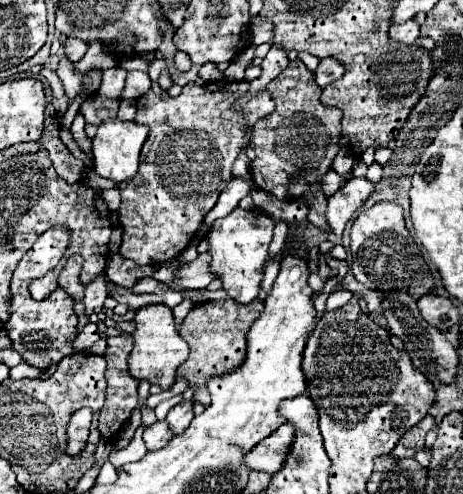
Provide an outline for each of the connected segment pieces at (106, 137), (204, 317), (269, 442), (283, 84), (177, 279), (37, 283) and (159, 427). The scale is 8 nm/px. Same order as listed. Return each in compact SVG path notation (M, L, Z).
M108 119L98 127L98 133L92 141L92 153L94 153L94 163L92 169L106 179L112 179L116 183L132 179L138 173L138 159L140 159L140 149L148 137L146 125L138 125L134 121L122 121L122 119Z
M218 299L218 301L206 301L194 307L180 329L180 337L190 345L190 357L178 367L176 377L186 377L190 387L194 389L194 399L202 405L208 405L208 387L206 381L216 375L232 373L246 355L246 333L250 325L260 317L262 313L262 301L252 301L250 305L238 305L230 299Z
M284 423L278 431L274 431L262 445L256 445L250 455L246 455L246 465L250 465L252 471L266 471L270 475L278 473L286 461L286 455L294 441L294 427L290 423Z
M300 59L290 61L290 65L268 83L268 91L276 101L276 111L252 129L252 147L256 151L252 179L258 189L274 193L278 199L288 199L288 181L304 177L310 181L310 191L302 197L310 205L308 221L322 231L332 231L326 221L326 197L318 181L332 167L334 155L340 149L342 111L320 103L318 97L322 89L316 85L314 73Z
M202 253L194 261L190 261L186 265L180 265L178 271L174 273L174 281L168 283L168 287L176 289L176 291L206 289L214 281L214 277L210 277L208 263L210 263L210 255Z
M63 259L60 265L58 265L54 270L48 271L44 277L32 281L32 285L30 285L30 293L32 293L32 297L34 297L36 301L46 299L46 297L48 297L48 295L58 287L58 275L64 267L65 260L66 259Z
M156 421L152 427L148 427L144 431L144 443L146 443L148 451L166 447L172 437L174 437L174 433L170 431L170 427L168 427L166 421Z

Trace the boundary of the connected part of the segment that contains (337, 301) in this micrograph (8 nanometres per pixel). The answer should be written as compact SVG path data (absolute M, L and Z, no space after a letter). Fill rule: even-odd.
M344 289L344 291L336 291L336 293L330 293L328 303L326 303L326 309L328 309L328 311L340 309L340 307L344 307L350 299L352 299L352 293L346 291L346 289Z

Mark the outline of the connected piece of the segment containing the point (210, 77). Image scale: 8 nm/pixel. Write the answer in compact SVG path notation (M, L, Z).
M204 63L202 67L200 67L200 71L198 71L198 77L202 77L204 81L218 81L218 79L222 79L222 73L218 71L218 67L216 67L216 63Z

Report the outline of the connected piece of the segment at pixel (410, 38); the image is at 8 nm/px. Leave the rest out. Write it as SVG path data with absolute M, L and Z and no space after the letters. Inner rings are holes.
M414 19L402 23L402 25L390 25L390 37L394 41L402 41L402 43L414 43L420 35L418 23Z

